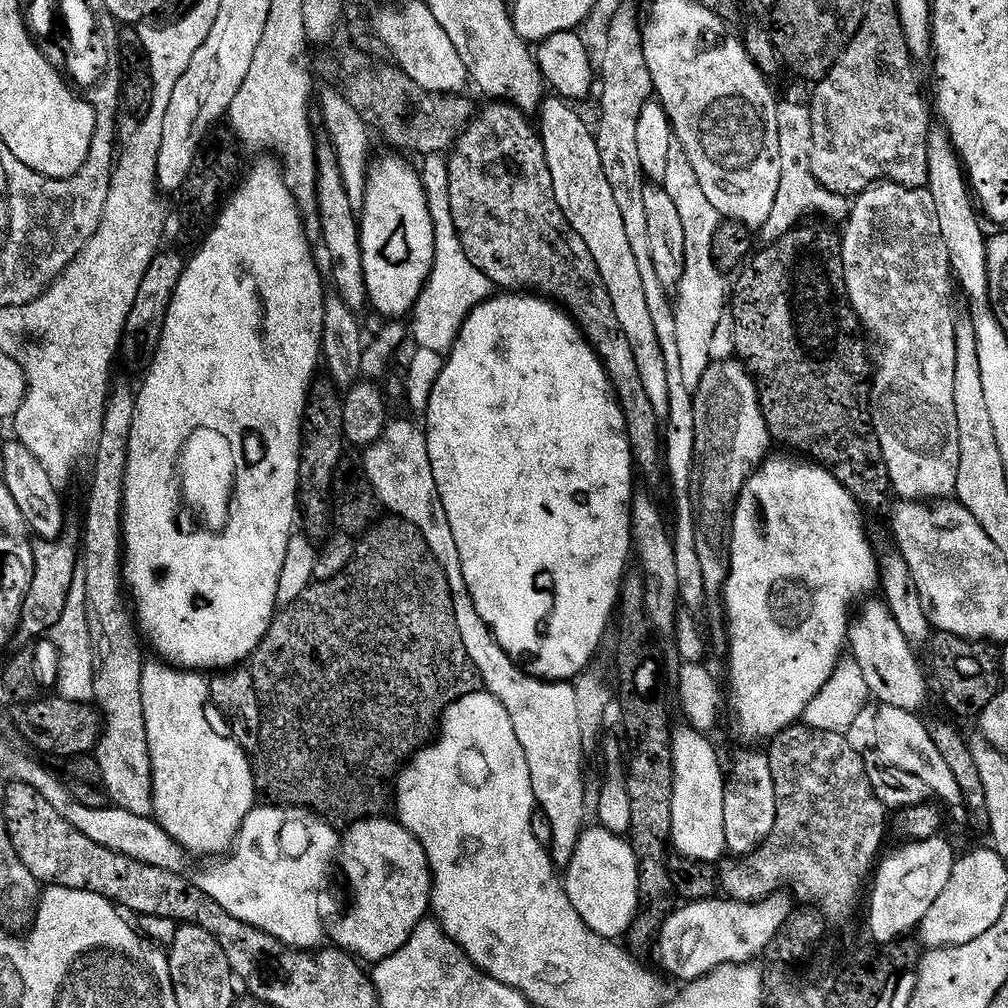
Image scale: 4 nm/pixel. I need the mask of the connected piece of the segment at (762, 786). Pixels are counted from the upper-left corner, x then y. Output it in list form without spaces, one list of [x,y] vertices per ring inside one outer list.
[[[744,752],[729,769],[723,792],[723,830],[725,849],[734,856],[748,855],[765,838],[777,817],[772,760],[766,753]]]

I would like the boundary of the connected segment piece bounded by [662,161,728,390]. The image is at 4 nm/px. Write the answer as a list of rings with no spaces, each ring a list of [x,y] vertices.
[[[688,161],[681,164],[671,162],[666,168],[662,185],[676,204],[684,230],[685,264],[681,278],[676,283],[678,294],[674,296],[675,334],[681,384],[694,390],[700,386],[702,377],[712,362],[710,346],[723,312],[725,315],[728,300],[728,285],[726,286],[726,280],[720,272],[721,267],[712,253],[712,238],[722,217],[706,198],[697,174]]]

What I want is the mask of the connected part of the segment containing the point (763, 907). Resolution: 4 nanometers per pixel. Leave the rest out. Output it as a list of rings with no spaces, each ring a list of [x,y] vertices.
[[[771,894],[760,900],[733,900],[719,895],[710,896],[707,900],[688,900],[675,907],[661,924],[655,940],[654,956],[660,959],[661,966],[665,968],[663,971],[677,976],[680,982],[697,980],[723,964],[746,964],[755,961],[756,955],[775,941],[789,911],[790,903],[784,894]]]

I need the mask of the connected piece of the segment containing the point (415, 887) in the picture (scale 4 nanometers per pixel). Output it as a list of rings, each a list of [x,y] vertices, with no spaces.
[[[367,816],[364,820],[354,820],[347,825],[348,828],[342,832],[340,836],[340,846],[338,849],[338,868],[344,871],[344,876],[348,879],[348,888],[352,891],[352,909],[341,918],[336,924],[336,929],[331,929],[330,936],[333,936],[335,947],[359,958],[364,962],[375,962],[386,958],[390,954],[394,954],[394,950],[398,950],[398,946],[402,946],[402,942],[406,942],[410,938],[410,934],[414,930],[414,926],[418,926],[418,922],[425,919],[426,913],[430,908],[432,898],[432,871],[428,869],[428,859],[422,850],[422,846],[418,842],[418,838],[414,838],[410,834],[410,830],[406,830],[398,820],[387,816]]]

